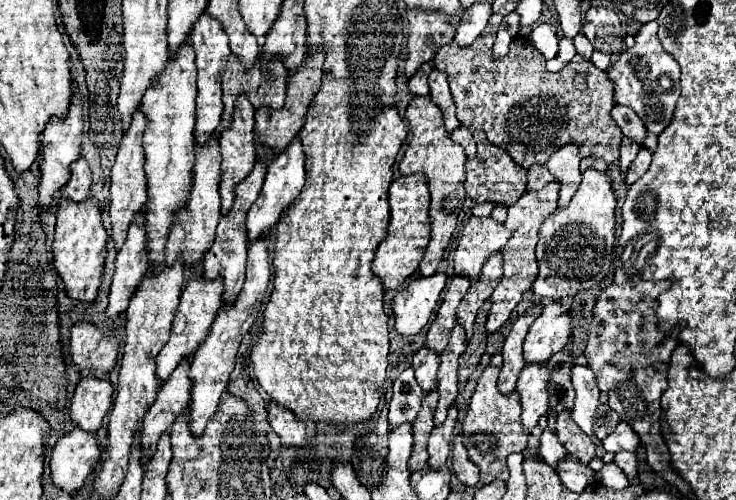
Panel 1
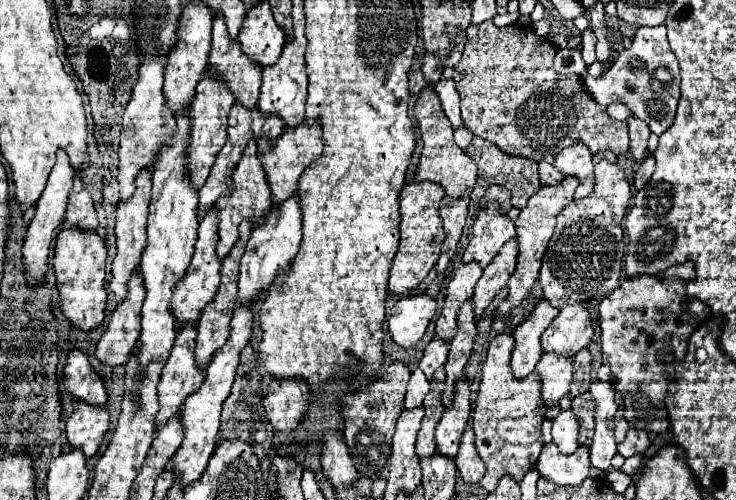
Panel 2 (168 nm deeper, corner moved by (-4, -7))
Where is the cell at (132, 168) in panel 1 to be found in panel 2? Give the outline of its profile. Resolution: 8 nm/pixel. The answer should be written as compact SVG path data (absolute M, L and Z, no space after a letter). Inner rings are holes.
M145 170L139 174L137 178L137 190L135 194L125 200L123 204L117 206L115 210L115 218L117 218L117 226L115 226L115 236L117 236L117 256L113 260L113 280L109 284L113 296L115 296L115 304L119 306L125 298L127 298L127 282L133 276L133 272L139 266L139 256L143 254L143 248L147 246L147 208L149 208L149 198L151 198L151 172Z

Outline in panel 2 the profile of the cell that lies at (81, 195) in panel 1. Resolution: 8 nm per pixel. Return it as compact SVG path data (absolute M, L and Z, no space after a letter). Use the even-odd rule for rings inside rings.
M79 186L77 190L73 190L69 194L69 202L67 202L67 212L65 212L65 220L83 230L83 232L93 232L97 230L97 216L95 216L95 208L93 208L93 200L89 196L89 192Z

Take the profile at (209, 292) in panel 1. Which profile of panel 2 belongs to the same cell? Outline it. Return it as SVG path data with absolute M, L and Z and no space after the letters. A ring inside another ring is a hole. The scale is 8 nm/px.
M189 324L185 326L183 330L177 332L177 338L175 338L175 346L171 350L171 356L161 372L161 380L159 380L159 412L155 416L157 420L157 428L161 428L171 416L179 414L181 408L183 408L183 400L187 400L187 396L191 396L191 392L197 392L199 390L199 384L203 384L203 372L197 368L195 364L195 338L197 338L197 330Z

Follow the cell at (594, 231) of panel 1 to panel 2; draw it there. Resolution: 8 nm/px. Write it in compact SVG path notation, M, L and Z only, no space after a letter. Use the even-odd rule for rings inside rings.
M601 160L595 164L595 190L581 200L573 200L559 216L555 234L543 254L543 266L539 282L543 286L543 296L563 308L575 302L601 300L609 296L621 278L621 260L625 252L621 220L627 214L631 186L625 170L619 164Z

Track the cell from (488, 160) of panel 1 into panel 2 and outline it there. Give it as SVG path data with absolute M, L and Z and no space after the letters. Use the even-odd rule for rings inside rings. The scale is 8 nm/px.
M473 138L469 148L467 148L467 154L477 162L479 166L479 176L477 176L477 186L473 188L473 194L471 194L471 200L473 202L479 202L479 198L485 194L485 190L493 184L499 184L499 186L505 186L509 192L511 192L511 202L515 208L525 208L527 200L541 188L541 182L539 182L539 174L537 174L537 162L533 160L527 160L527 158L519 158L519 156L507 156L499 150L497 144L491 144L483 138Z

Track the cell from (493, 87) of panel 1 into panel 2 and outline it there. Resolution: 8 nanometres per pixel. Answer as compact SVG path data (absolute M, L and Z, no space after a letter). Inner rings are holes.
M485 20L483 24L471 24L467 28L467 36L469 40L463 50L461 62L455 64L453 80L461 96L463 122L475 136L495 142L503 152L511 156L527 156L535 162L553 162L563 148L575 142L587 144L593 154L601 150L613 150L617 156L627 152L629 148L627 124L609 118L605 106L595 104L595 100L587 96L581 76L577 74L565 76L553 70L557 46L553 46L547 38L537 36L531 26L509 24L497 28L493 20Z

